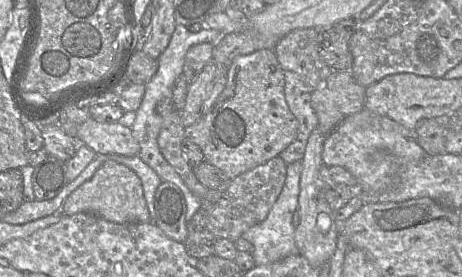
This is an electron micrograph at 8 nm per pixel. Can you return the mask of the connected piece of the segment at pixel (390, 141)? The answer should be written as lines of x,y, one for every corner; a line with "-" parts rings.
363,108
343,119
325,136
322,160
328,167
347,169
356,179
359,194
381,194
393,185
394,177
403,164
426,155
413,130

